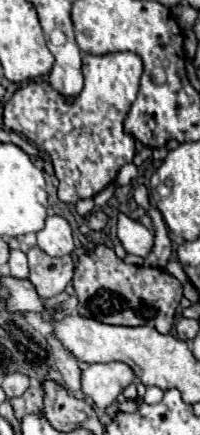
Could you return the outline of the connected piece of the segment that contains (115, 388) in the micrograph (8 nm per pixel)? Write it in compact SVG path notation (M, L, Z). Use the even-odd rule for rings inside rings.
M108 362L108 364L90 364L82 372L82 392L88 396L96 408L106 410L112 406L116 396L134 382L134 372L124 362Z

